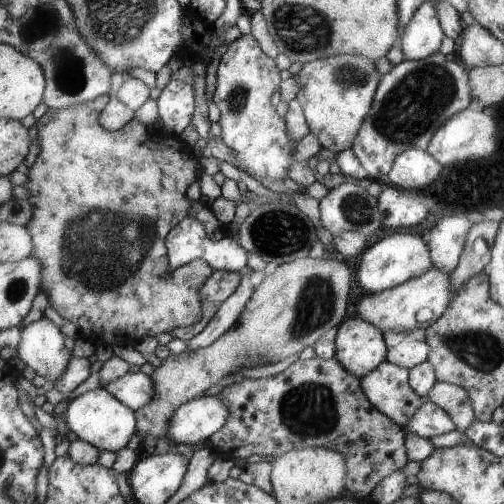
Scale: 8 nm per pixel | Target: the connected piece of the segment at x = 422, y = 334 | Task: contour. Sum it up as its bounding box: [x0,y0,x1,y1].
[384,329,431,370]

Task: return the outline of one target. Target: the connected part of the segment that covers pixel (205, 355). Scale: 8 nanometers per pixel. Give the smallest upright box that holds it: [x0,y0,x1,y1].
[136,255,353,459]

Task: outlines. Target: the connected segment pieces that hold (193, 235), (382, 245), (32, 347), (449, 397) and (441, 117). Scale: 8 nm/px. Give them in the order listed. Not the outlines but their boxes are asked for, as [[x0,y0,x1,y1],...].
[[168,216,251,272],[357,233,435,294],[19,316,73,384],[427,380,477,433],[352,52,472,181]]

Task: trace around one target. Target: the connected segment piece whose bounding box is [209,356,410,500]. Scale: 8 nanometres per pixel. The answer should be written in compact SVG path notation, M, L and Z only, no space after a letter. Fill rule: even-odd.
M316 356L310 360L297 360L277 375L260 379L248 379L240 383L235 383L230 387L225 387L221 392L217 393L217 396L224 400L224 403L232 410L232 414L230 415L227 424L223 426L219 432L216 432L209 438L209 443L213 444L221 455L229 456L231 459L246 458L251 456L251 454L260 454L277 458L289 451L301 450L309 447L331 449L341 453L346 458L346 462L348 463L346 490L359 500L368 498L381 481L385 480L388 476L391 476L391 474L396 473L410 461L406 447L406 438L408 436L407 430L400 424L397 424L392 418L389 418L389 415L383 414L383 412L369 400L369 397L365 394L364 388L362 387L361 379L357 375L349 372L337 358L322 359L321 357Z

